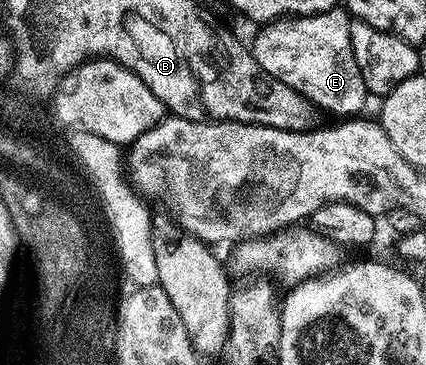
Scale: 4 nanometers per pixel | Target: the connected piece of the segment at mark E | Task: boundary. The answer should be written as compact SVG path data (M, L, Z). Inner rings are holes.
M283 17L265 24L250 48L260 67L270 75L290 85L323 110L352 117L361 112L359 109L368 99L365 77L353 49L352 21L330 18L334 17ZM284 37L292 41L296 49L284 45Z

